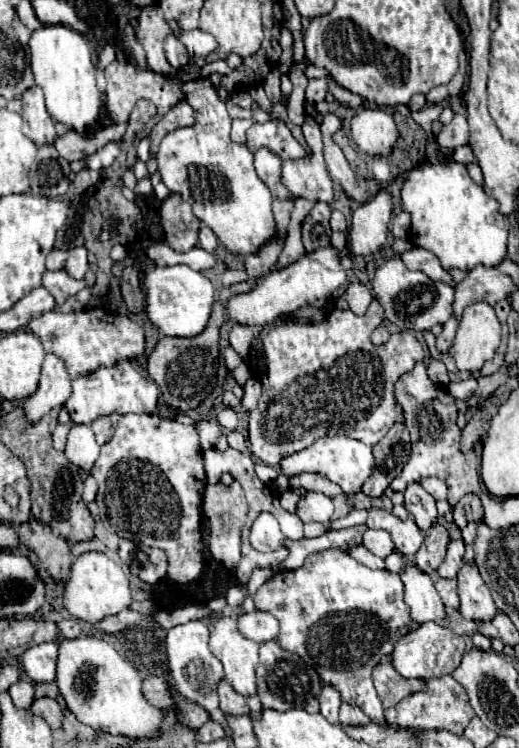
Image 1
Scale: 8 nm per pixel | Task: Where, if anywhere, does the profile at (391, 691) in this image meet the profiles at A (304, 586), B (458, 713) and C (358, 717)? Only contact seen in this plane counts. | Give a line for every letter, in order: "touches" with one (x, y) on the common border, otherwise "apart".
A: touches (374, 685)
B: touches (408, 696)
C: apart

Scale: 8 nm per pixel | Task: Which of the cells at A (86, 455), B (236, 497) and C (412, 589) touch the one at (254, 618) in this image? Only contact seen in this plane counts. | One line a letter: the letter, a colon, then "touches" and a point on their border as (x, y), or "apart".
A: apart
B: apart
C: apart

